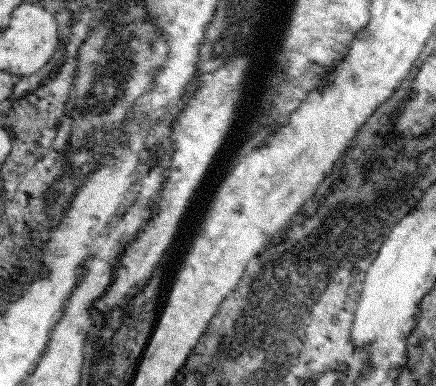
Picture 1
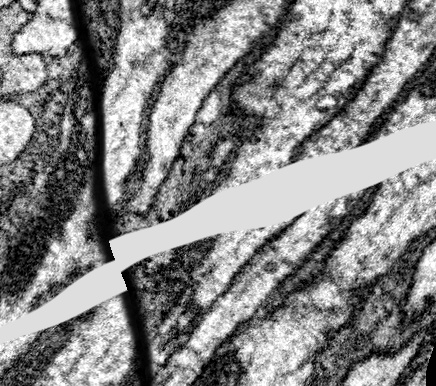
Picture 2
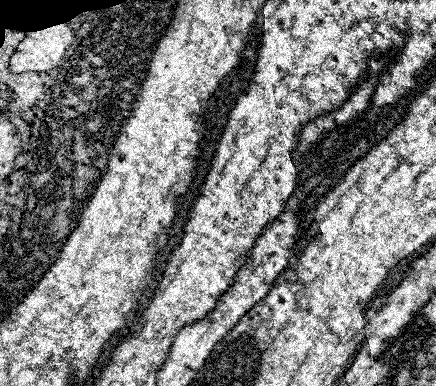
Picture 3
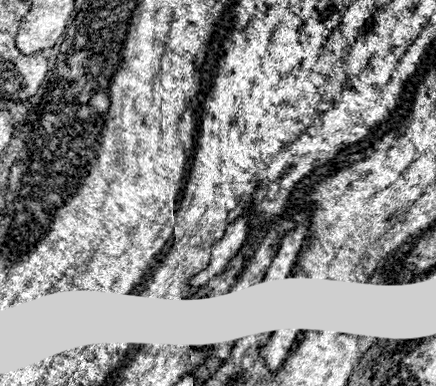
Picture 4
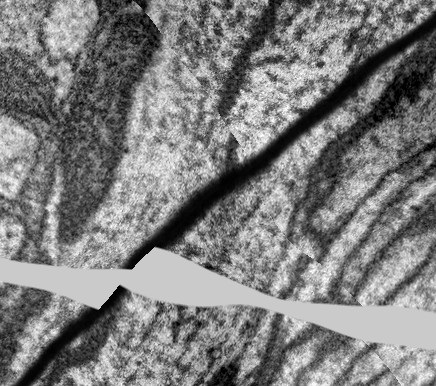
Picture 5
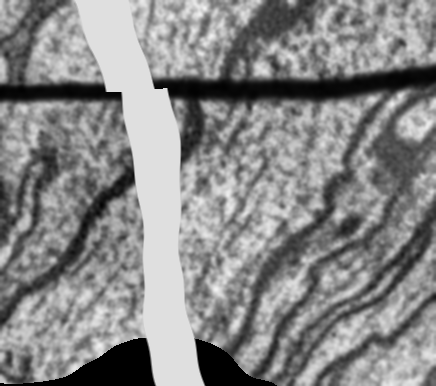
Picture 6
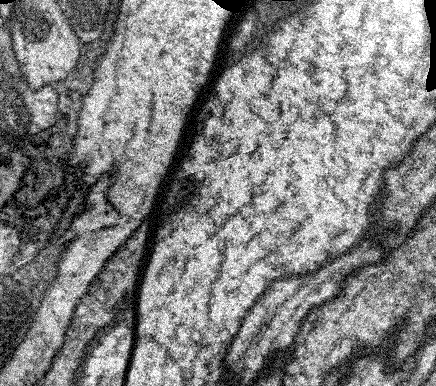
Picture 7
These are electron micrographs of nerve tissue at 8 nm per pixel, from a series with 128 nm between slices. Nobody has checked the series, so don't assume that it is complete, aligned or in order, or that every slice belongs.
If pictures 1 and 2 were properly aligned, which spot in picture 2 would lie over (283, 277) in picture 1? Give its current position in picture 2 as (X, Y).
(313, 308)

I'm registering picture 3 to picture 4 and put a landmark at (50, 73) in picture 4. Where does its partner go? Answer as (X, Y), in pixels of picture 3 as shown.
(51, 91)

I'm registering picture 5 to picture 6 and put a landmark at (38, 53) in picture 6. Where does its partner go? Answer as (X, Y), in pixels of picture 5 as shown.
(108, 65)

